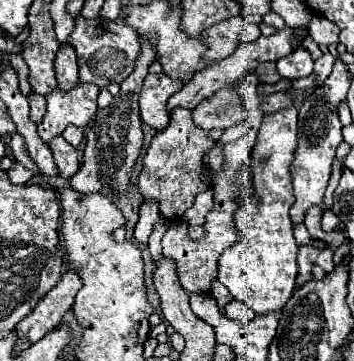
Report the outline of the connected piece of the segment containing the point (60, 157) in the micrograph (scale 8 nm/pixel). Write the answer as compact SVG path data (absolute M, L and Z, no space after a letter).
M55 136L49 146L53 150L53 158L55 158L55 164L59 168L59 174L63 178L71 178L79 170L77 150L63 136Z

